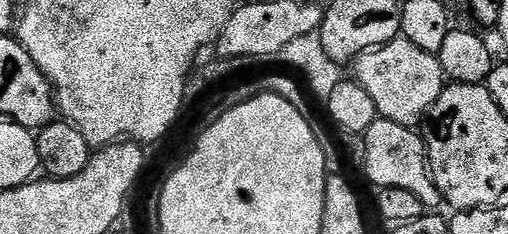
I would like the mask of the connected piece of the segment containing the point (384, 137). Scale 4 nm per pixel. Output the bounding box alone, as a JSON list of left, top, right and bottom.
[362,119,440,207]

